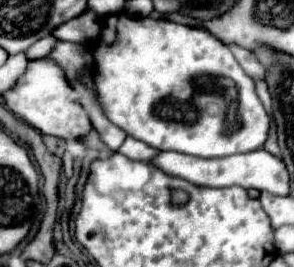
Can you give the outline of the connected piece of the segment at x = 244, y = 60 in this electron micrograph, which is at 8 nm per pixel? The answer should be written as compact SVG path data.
M228 44L228 48L230 48L232 54L236 56L238 64L240 64L252 78L264 78L264 68L262 68L262 64L254 58L252 52L248 52L248 50L240 48L240 46L230 46L230 44Z

